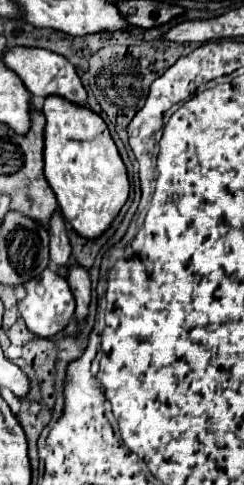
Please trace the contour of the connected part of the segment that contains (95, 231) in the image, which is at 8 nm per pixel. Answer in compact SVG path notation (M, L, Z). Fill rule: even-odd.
M47 98L43 102L45 126L45 178L57 198L61 216L71 224L71 228L85 240L97 240L115 220L119 210L129 198L129 178L127 168L117 152L117 146L103 122L103 118L89 108L75 106L63 98Z

